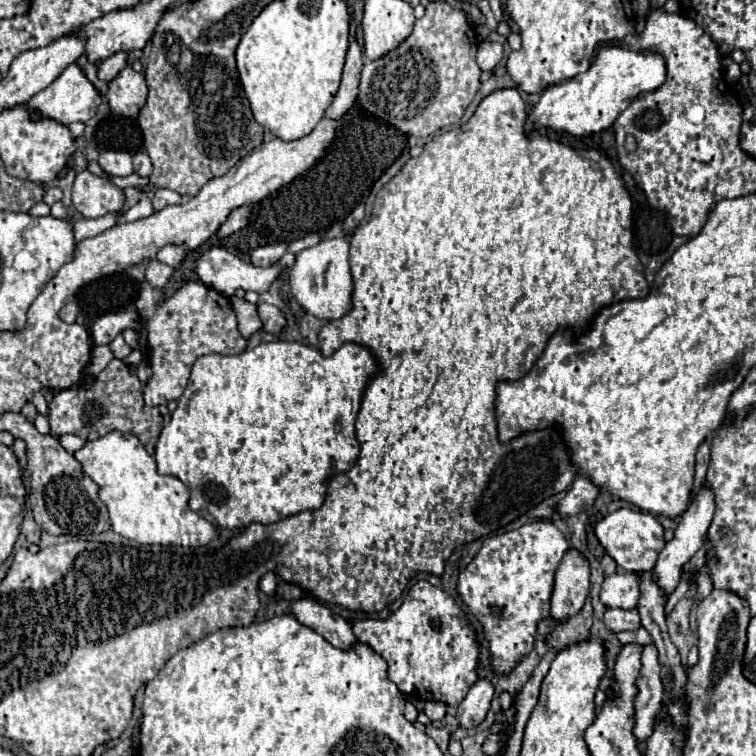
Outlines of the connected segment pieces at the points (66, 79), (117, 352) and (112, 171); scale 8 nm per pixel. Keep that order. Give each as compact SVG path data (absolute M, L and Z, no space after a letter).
M73 63L49 87L45 87L41 93L37 93L27 103L29 105L27 111L29 111L29 117L33 121L37 121L37 119L53 119L57 123L71 125L71 123L77 123L77 121L81 121L81 123L89 121L97 113L99 103L101 103L101 97L99 97L97 89L87 81L83 71Z
M119 335L117 339L113 339L113 343L109 343L109 347L111 347L111 351L113 351L113 355L115 355L117 359L125 359L125 357L131 353L131 347L123 341L121 335Z
M105 149L99 153L99 165L105 173L109 175L119 175L127 177L133 173L133 157L127 151L115 151L115 149Z

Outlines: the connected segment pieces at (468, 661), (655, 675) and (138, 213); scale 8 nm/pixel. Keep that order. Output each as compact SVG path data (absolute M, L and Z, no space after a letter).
M417 581L393 615L383 621L357 621L353 633L387 661L389 679L405 695L417 693L425 701L441 701L457 707L479 679L479 643L475 627L453 597L433 587L429 581Z
M653 643L643 645L641 649L641 669L637 675L637 695L635 695L635 727L633 735L637 737L637 745L641 755L645 755L647 739L653 735L655 715L661 709L665 691L661 687L659 677L659 661L657 647Z
M145 197L141 199L137 205L133 205L131 209L127 209L125 213L121 213L117 217L117 225L123 225L123 223L133 223L133 221L139 221L139 219L145 219L153 213L153 207L151 207L151 201Z

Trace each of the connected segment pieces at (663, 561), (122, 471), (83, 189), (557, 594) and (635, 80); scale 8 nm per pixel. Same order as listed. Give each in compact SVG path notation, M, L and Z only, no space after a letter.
M703 485L703 487L695 493L695 497L693 497L689 509L681 515L681 521L679 521L679 525L677 525L677 529L675 529L675 537L673 537L673 539L665 545L665 549L659 553L659 559L657 559L657 563L655 563L653 571L651 571L655 583L657 583L659 589L663 591L665 599L669 599L669 597L673 595L673 591L677 589L677 585L679 585L679 581L681 581L681 573L683 573L681 569L683 569L683 565L695 555L695 551L701 549L701 545L703 545L703 541L705 541L705 535L707 535L707 529L709 529L709 525L711 525L711 521L713 521L713 515L715 515L715 495L713 495L713 489L711 489L711 487Z
M109 431L107 435L85 441L85 445L73 453L81 463L83 473L99 485L99 499L107 505L111 527L115 533L145 545L207 545L219 535L217 527L193 513L187 505L189 487L177 477L159 475L153 457L145 451L141 441L131 433Z
M81 171L73 183L73 207L85 219L99 219L107 213L119 213L125 203L125 191L109 179L97 177L91 171Z
M569 549L555 575L555 589L551 597L551 619L565 623L575 617L589 595L589 563L577 551Z
M607 45L599 51L595 63L591 65L591 69L587 73L581 73L565 83L547 87L539 99L539 103L533 105L531 113L527 115L525 121L525 131L537 131L541 127L553 129L555 133L569 133L573 137L589 137L593 133L599 133L603 129L609 129L613 125L613 121L617 119L617 115L639 95L639 93L647 93L647 91L655 91L657 87L661 87L665 81L665 61L661 59L661 55L657 53L635 53L629 49L623 49L619 45Z

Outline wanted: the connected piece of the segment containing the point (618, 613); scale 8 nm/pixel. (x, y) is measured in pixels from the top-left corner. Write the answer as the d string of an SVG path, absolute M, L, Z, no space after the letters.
M607 609L605 613L605 625L619 633L619 631L633 631L633 629L639 629L641 627L641 617L639 617L639 611L633 609L633 611L625 611L625 609Z

